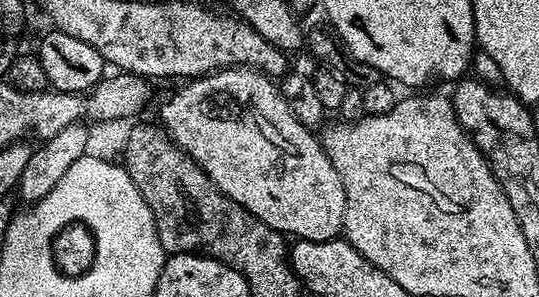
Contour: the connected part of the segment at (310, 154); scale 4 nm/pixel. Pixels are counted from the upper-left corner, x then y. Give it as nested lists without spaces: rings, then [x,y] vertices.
[[[241,66],[221,68],[209,75],[200,76],[198,79],[187,79],[177,86],[179,88],[159,106],[159,118],[157,117],[157,119],[160,121],[161,127],[165,128],[167,134],[170,135],[170,139],[175,144],[179,144],[204,169],[211,182],[228,198],[232,198],[232,202],[244,206],[252,215],[260,218],[260,222],[264,222],[272,230],[283,233],[290,238],[324,242],[325,240],[335,239],[343,231],[342,223],[344,222],[344,210],[346,209],[344,182],[340,182],[340,174],[336,174],[336,166],[332,166],[328,154],[322,149],[321,139],[297,120],[297,116],[290,108],[288,100],[282,96],[279,85],[271,77],[257,68]]]

